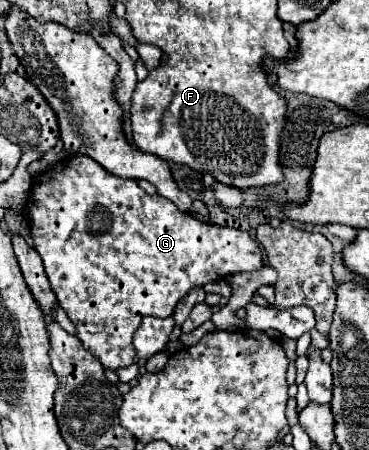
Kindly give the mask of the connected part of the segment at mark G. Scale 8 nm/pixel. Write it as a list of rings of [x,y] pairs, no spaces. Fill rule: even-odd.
[[[89,156],[61,158],[53,168],[41,174],[41,180],[37,176],[25,208],[29,210],[27,218],[33,248],[43,258],[59,306],[75,324],[75,336],[81,340],[83,348],[93,352],[107,370],[133,364],[133,332],[139,328],[143,316],[167,318],[191,288],[263,266],[261,250],[257,242],[251,240],[249,232],[201,222],[193,214],[177,210],[171,200],[159,194],[147,194],[135,180],[109,174]]]

